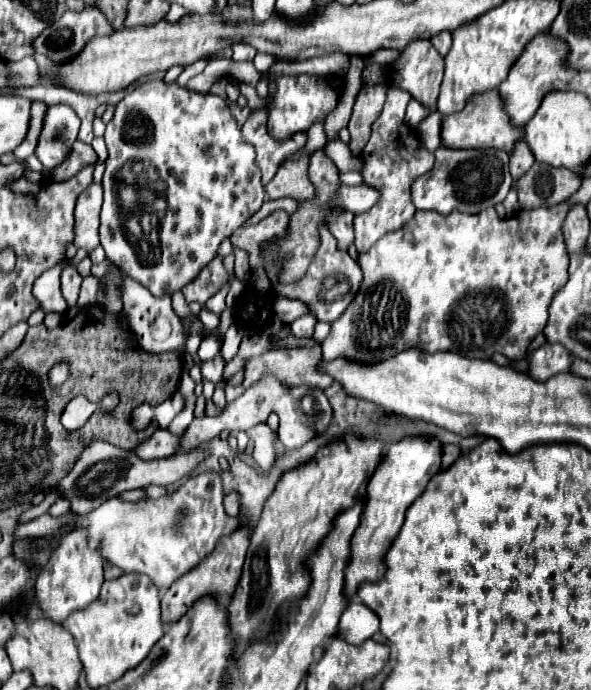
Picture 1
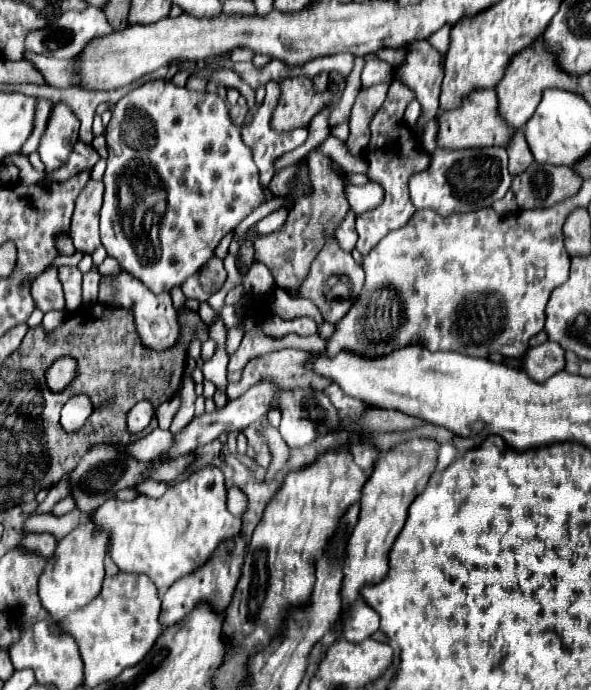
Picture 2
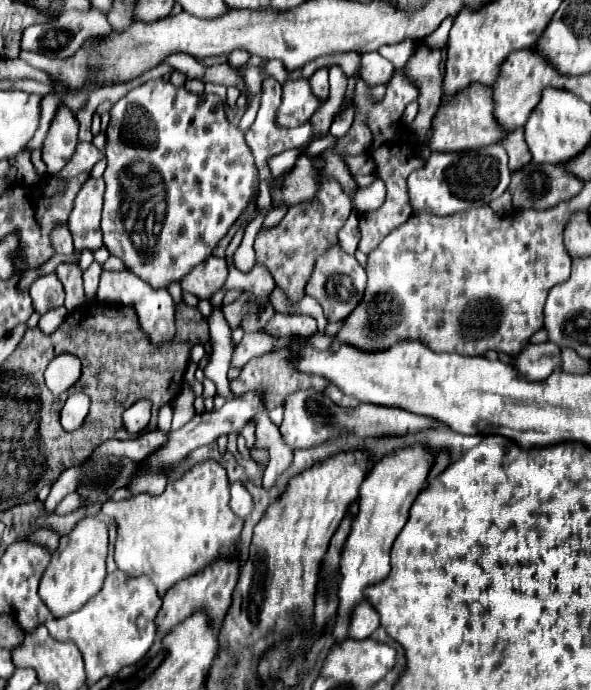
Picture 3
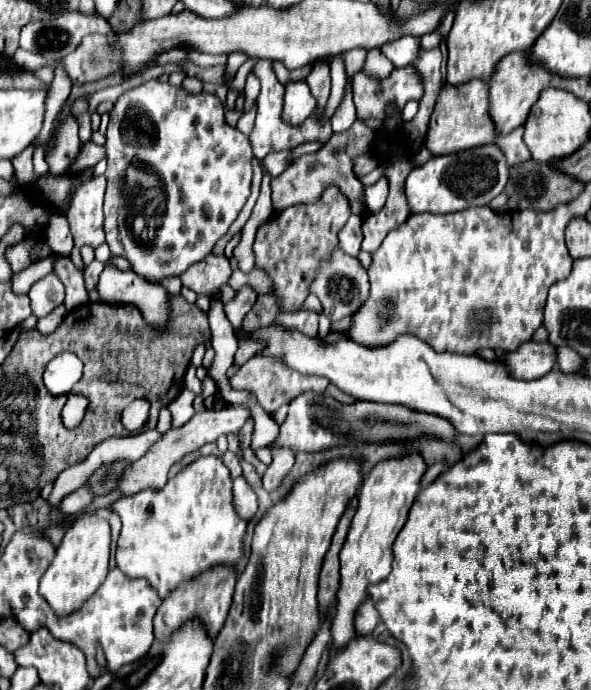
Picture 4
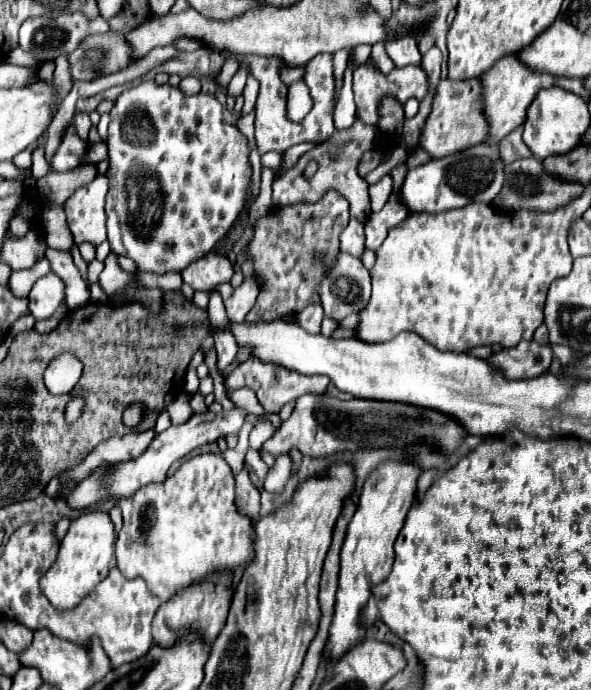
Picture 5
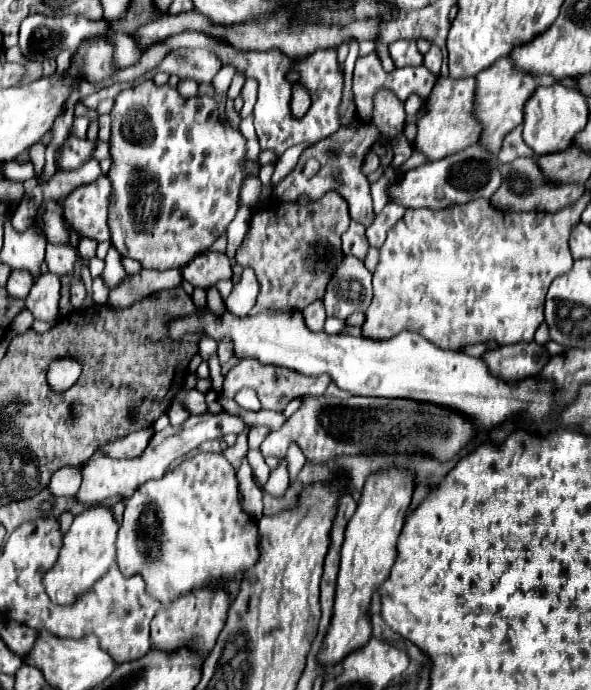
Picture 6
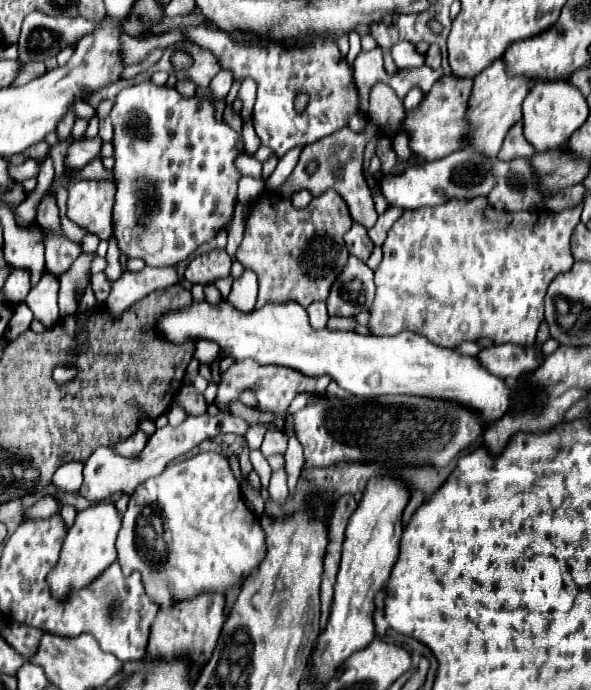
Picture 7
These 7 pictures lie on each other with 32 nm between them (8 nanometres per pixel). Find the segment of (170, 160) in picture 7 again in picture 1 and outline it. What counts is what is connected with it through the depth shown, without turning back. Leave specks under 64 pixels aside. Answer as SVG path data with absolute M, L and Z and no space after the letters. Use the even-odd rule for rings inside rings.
M152 80L146 82L132 92L128 92L120 104L116 104L114 118L106 126L106 146L108 146L108 158L106 158L106 172L104 172L104 204L102 204L102 214L100 214L100 244L106 250L106 256L126 274L138 280L142 286L146 286L154 296L162 294L172 294L176 290L182 290L184 284L188 284L192 278L200 274L200 270L216 258L216 250L220 242L230 236L236 228L242 226L246 218L250 218L264 202L264 186L260 182L260 170L254 162L254 148L242 140L240 128L236 120L232 118L226 100L220 98L218 94L200 94L200 92L190 92L178 84L166 84L164 80Z

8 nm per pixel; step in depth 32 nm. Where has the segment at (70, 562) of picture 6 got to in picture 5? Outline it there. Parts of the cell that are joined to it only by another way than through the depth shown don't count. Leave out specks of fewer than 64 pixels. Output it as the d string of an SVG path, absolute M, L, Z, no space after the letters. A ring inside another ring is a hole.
M88 510L72 520L68 534L60 542L60 552L52 568L42 576L40 586L42 592L48 596L52 606L60 610L74 608L84 596L88 596L94 586L108 574L108 570L114 564L114 524L110 520L110 514L104 510Z

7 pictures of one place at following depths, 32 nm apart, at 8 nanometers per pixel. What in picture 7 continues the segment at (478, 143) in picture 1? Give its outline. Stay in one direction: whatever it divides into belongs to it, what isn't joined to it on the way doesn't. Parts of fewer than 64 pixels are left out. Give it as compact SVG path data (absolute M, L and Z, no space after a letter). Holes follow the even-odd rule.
M442 76L436 84L426 92L420 104L406 114L400 124L400 132L408 136L408 146L414 156L422 156L424 160L436 160L448 156L466 146L466 122L464 110L468 104L468 96L472 90L472 80L458 78L458 76Z

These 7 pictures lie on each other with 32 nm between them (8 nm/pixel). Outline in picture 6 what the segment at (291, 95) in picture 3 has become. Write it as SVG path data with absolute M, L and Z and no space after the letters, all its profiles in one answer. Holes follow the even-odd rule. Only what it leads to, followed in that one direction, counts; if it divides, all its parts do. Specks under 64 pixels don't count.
M296 86L294 92L292 92L292 114L294 114L296 118L300 118L300 116L304 116L304 112L308 110L308 106L310 106L310 96L308 96L308 92L306 92L304 88Z

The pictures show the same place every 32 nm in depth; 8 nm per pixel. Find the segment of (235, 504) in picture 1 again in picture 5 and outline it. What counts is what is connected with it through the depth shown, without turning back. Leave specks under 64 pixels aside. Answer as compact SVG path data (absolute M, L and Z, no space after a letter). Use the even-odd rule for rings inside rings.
M244 466L238 474L236 474L236 502L240 512L244 512L244 516L248 514L252 520L260 518L260 492L258 488L252 484L250 480L250 470Z

